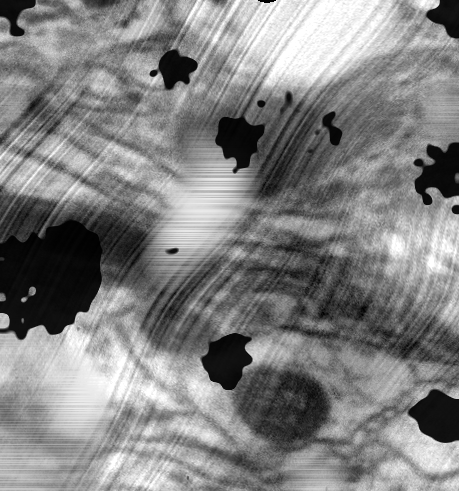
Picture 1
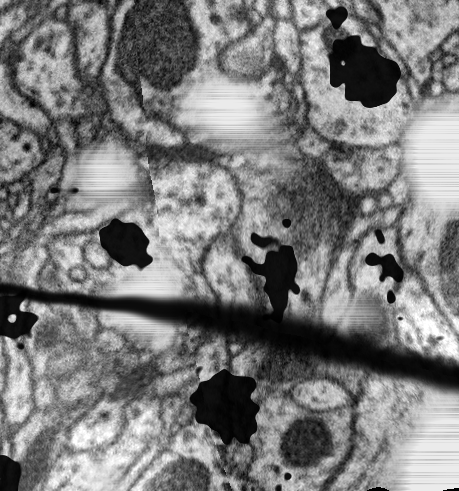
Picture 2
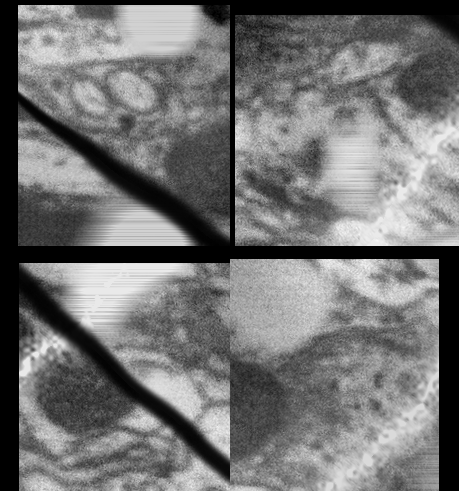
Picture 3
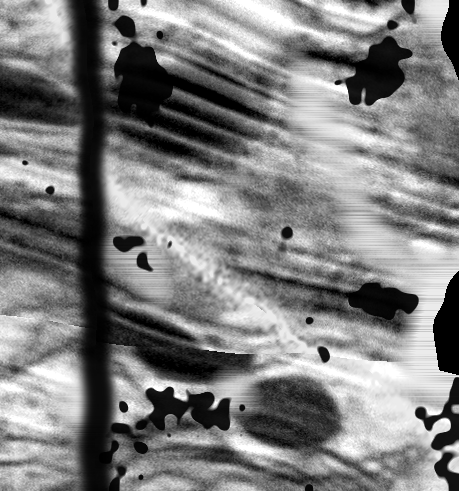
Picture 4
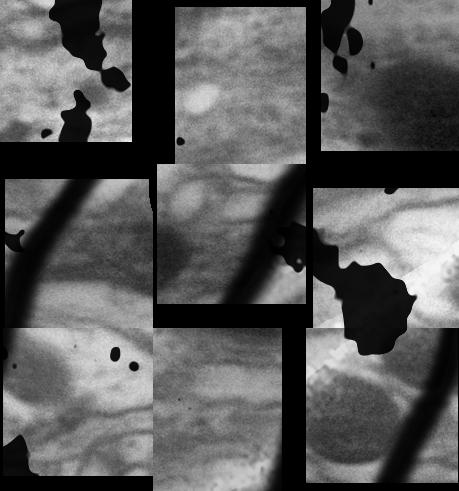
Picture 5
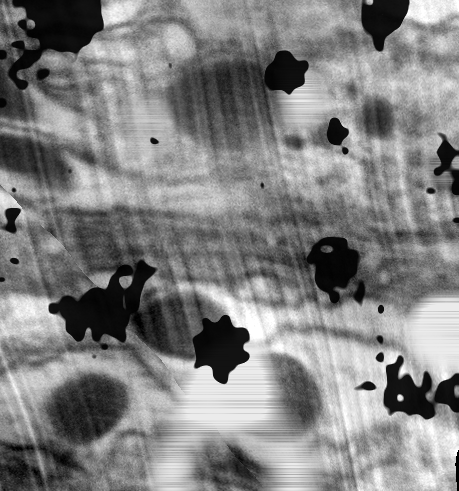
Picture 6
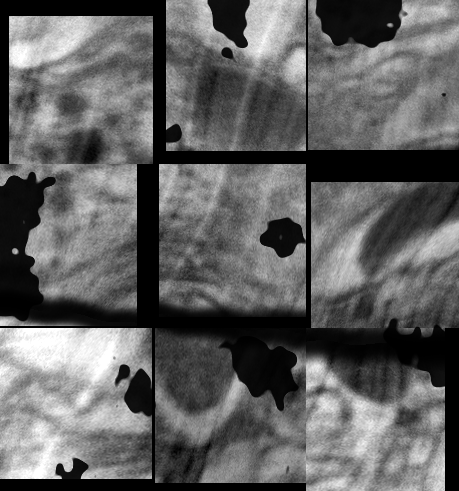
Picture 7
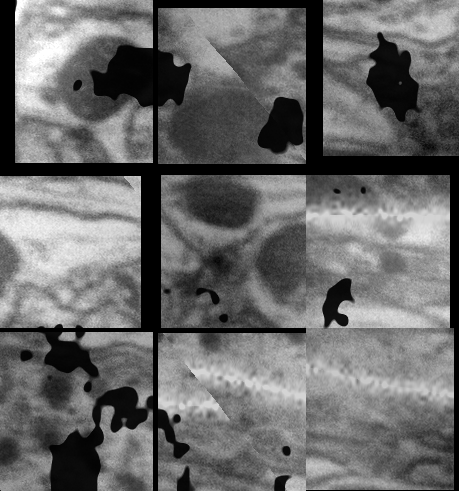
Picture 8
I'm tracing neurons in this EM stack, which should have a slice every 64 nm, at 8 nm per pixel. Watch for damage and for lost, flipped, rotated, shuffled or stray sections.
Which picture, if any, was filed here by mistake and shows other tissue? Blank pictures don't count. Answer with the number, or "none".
2

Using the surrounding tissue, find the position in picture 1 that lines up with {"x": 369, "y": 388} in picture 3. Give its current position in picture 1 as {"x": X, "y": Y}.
{"x": 417, "y": 97}

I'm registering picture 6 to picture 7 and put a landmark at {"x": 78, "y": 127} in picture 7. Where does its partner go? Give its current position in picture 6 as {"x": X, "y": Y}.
{"x": 380, "y": 95}

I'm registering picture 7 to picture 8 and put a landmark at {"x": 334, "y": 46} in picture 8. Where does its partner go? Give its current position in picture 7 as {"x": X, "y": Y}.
{"x": 438, "y": 39}

